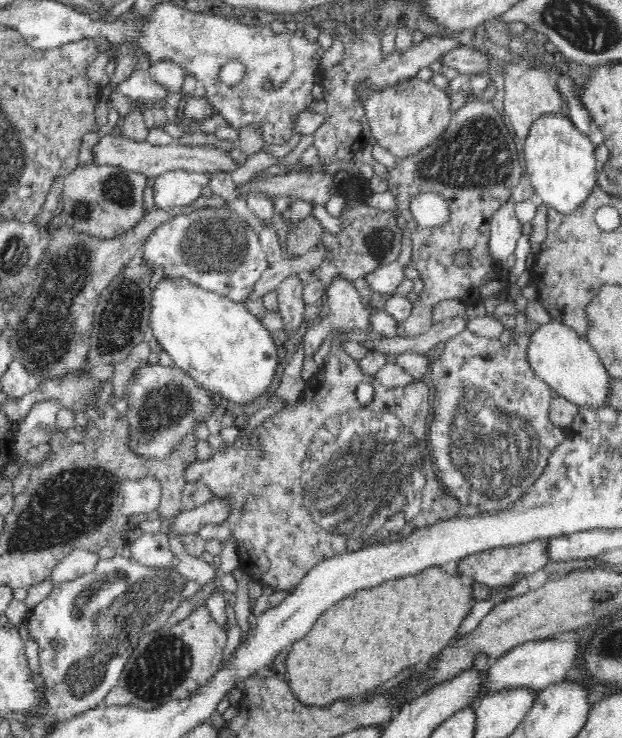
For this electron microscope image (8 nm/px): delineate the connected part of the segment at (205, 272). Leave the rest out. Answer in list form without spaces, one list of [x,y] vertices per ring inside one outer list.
[[[204,205],[200,210],[190,214],[181,214],[174,211],[172,218],[156,228],[147,241],[144,242],[143,261],[150,265],[150,273],[158,265],[164,266],[164,273],[168,275],[184,275],[190,282],[204,287],[204,290],[216,291],[220,295],[230,298],[234,302],[244,303],[255,282],[262,278],[266,268],[270,265],[265,257],[264,250],[258,240],[256,226],[240,218],[228,207],[212,207]]]

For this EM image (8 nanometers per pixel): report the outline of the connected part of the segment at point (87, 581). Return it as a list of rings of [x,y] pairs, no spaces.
[[[115,555],[113,558],[99,559],[96,562],[94,570],[90,574],[84,574],[78,579],[72,579],[70,582],[60,582],[58,586],[53,586],[50,596],[46,600],[42,600],[38,606],[32,609],[28,615],[28,632],[30,636],[36,640],[38,644],[38,654],[40,654],[40,676],[44,678],[44,706],[38,710],[38,716],[42,722],[61,722],[72,718],[78,713],[90,710],[96,707],[99,702],[108,694],[108,691],[116,686],[117,680],[121,677],[121,671],[125,666],[127,658],[133,653],[137,642],[142,635],[148,634],[150,631],[155,631],[159,626],[162,626],[172,611],[176,610],[182,600],[181,591],[183,590],[186,579],[180,576],[177,570],[152,570],[136,562],[131,557],[125,558],[120,555]]]

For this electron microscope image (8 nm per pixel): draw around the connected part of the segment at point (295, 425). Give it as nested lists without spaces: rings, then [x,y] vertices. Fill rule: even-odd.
[[[341,341],[332,343],[329,360],[325,362],[322,369],[310,380],[306,381],[306,389],[300,400],[295,404],[285,405],[283,409],[273,417],[266,419],[253,436],[251,446],[246,445],[247,441],[239,434],[239,438],[232,445],[225,444],[219,451],[214,451],[212,458],[207,461],[198,460],[186,470],[186,481],[202,482],[212,490],[213,496],[227,500],[231,504],[231,514],[226,525],[230,527],[232,536],[237,540],[237,551],[239,556],[239,568],[247,573],[249,577],[261,584],[270,586],[275,591],[284,590],[292,592],[304,579],[307,572],[322,562],[325,558],[344,553],[351,553],[365,546],[382,546],[384,543],[400,542],[412,531],[432,526],[439,520],[452,519],[462,514],[462,505],[458,502],[456,494],[447,492],[437,478],[437,473],[433,467],[433,457],[429,450],[427,432],[429,422],[432,420],[430,410],[433,410],[430,402],[431,389],[426,381],[416,381],[408,383],[403,387],[387,389],[380,384],[374,376],[362,373],[358,367],[358,361],[354,360],[347,352],[344,352]],[[360,382],[372,384],[374,394],[371,403],[361,404],[356,397],[356,386]]]

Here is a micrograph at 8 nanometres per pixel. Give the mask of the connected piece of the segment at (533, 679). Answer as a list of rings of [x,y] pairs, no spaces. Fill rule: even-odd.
[[[544,639],[515,646],[514,649],[490,662],[490,668],[481,682],[483,696],[490,696],[506,688],[531,688],[539,692],[550,685],[564,681],[565,673],[577,657],[577,646],[577,639],[574,641]]]

